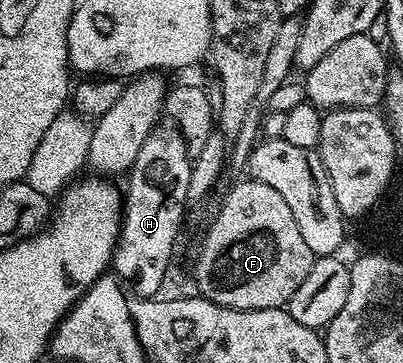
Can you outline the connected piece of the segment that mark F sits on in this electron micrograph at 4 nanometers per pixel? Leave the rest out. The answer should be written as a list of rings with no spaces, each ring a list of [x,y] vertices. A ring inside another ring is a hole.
[[[253,178],[245,179],[223,198],[206,232],[198,265],[194,268],[194,280],[199,288],[197,291],[204,300],[236,310],[281,308],[289,305],[300,282],[308,278],[308,270],[312,270],[316,257],[312,250],[308,250],[304,234],[300,234],[300,226],[296,226],[296,218],[292,218],[292,210],[288,210],[288,202],[284,202],[284,198],[280,198],[272,186]]]

